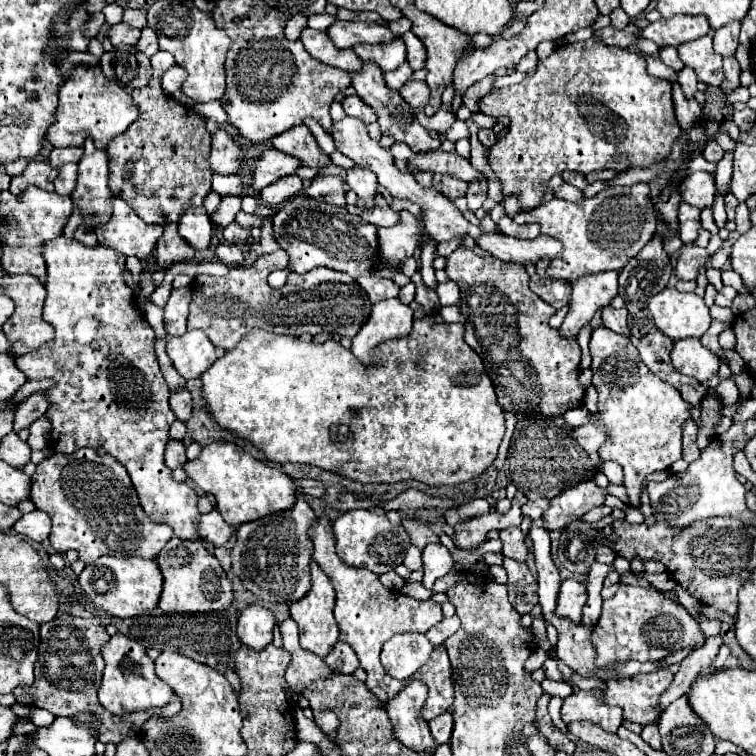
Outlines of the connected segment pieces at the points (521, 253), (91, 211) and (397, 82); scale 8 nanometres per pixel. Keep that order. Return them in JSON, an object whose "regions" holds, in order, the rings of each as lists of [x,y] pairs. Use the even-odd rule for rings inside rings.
{"regions":[[[[482,231],[480,233],[480,241],[476,241],[478,247],[482,247],[484,251],[488,251],[492,257],[498,257],[502,261],[514,261],[514,263],[522,263],[526,265],[530,263],[538,263],[542,255],[550,255],[550,259],[554,259],[562,249],[562,243],[556,239],[550,239],[546,235],[540,235],[536,239],[516,239],[516,237],[508,237],[504,233],[488,233]]],[[[88,137],[84,143],[84,155],[78,161],[78,185],[72,193],[72,203],[80,207],[84,215],[84,227],[92,229],[98,223],[106,223],[112,213],[112,191],[108,187],[108,157],[106,151],[96,149]]],[[[404,63],[404,65],[400,65],[398,69],[384,73],[384,83],[386,83],[390,89],[400,89],[400,87],[410,79],[410,75],[412,75],[412,69]]]]}

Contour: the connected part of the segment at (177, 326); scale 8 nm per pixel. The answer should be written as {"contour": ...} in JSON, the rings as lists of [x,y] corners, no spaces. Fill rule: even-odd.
{"contour":[[[190,287],[172,289],[172,295],[164,307],[164,327],[170,337],[186,333],[186,319],[188,319],[188,305],[190,305],[192,291]]]}

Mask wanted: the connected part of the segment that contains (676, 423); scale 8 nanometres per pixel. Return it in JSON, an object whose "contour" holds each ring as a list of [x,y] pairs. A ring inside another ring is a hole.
{"contour":[[[604,325],[592,331],[592,387],[598,391],[598,413],[608,441],[600,447],[602,461],[616,461],[624,467],[624,487],[628,493],[628,507],[640,507],[640,487],[644,477],[654,471],[666,471],[682,457],[682,427],[690,419],[688,403],[680,393],[660,377],[648,371],[638,361],[636,351],[628,353],[630,339],[618,335]],[[618,357],[624,357],[622,363]],[[632,365],[630,369],[626,369]]]}

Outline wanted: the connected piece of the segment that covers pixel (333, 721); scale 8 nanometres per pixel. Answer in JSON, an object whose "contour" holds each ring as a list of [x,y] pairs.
{"contour":[[[320,711],[320,713],[314,713],[314,723],[326,735],[326,739],[334,743],[334,735],[338,729],[338,717],[332,711]]]}

